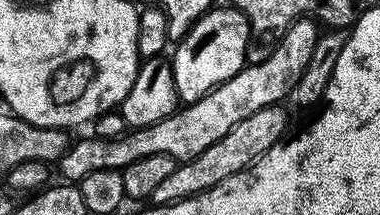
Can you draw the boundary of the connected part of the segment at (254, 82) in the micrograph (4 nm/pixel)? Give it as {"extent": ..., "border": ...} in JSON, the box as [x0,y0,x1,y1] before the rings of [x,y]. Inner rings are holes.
{"extent":[57,17,321,181],"border":[[[300,17],[283,32],[283,37],[271,55],[265,61],[245,65],[229,81],[215,87],[208,95],[203,95],[195,103],[180,106],[165,121],[157,121],[157,125],[136,127],[128,130],[126,135],[116,139],[79,139],[70,144],[57,164],[64,180],[78,181],[84,179],[96,169],[117,169],[133,165],[141,157],[153,155],[168,155],[176,161],[192,159],[197,153],[205,153],[213,141],[221,141],[237,121],[245,121],[257,109],[276,106],[286,100],[291,94],[292,87],[307,71],[309,57],[313,57],[313,49],[317,45],[321,31],[315,28],[316,20],[311,17]]]}

